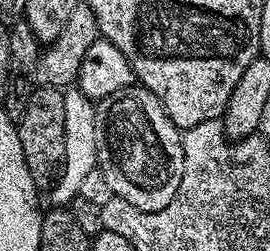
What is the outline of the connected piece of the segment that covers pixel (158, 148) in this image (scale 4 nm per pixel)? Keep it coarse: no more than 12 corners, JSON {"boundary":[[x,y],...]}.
{"boundary":[[140,83],[96,102],[97,168],[154,213],[179,191],[182,130]]}

